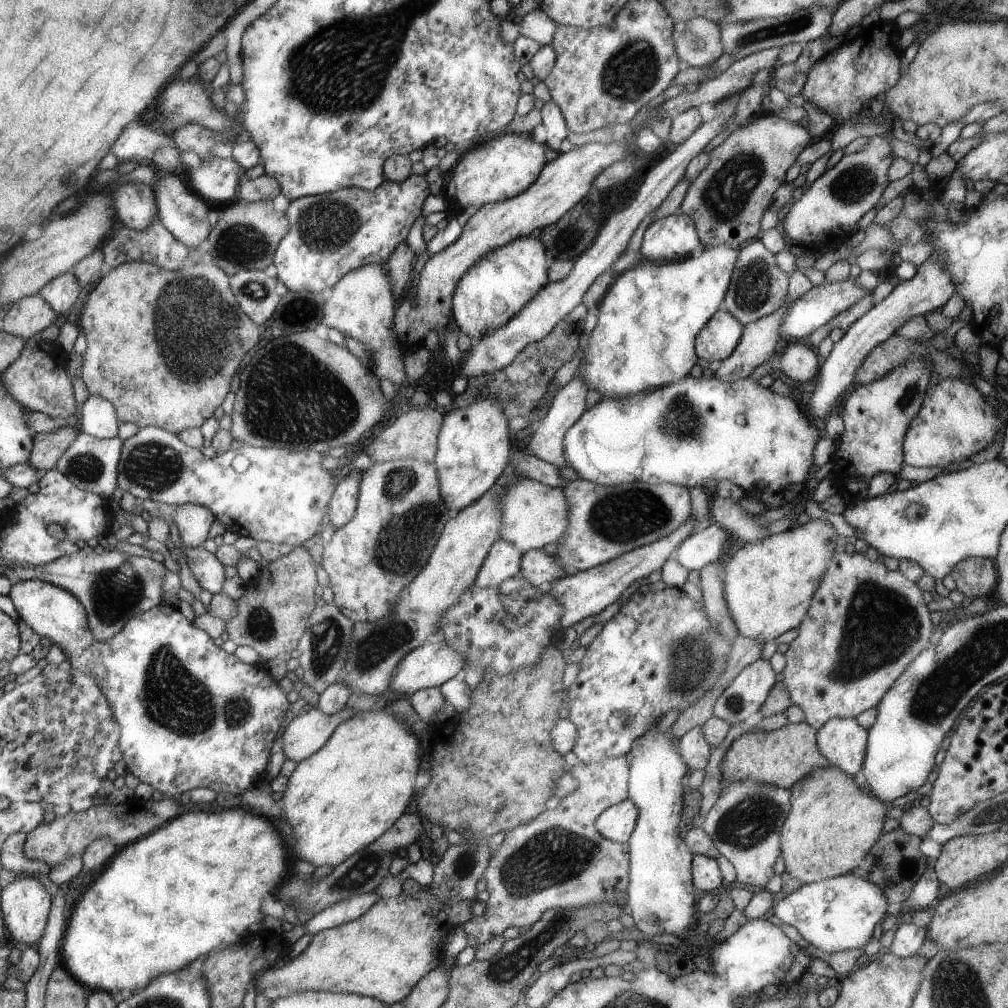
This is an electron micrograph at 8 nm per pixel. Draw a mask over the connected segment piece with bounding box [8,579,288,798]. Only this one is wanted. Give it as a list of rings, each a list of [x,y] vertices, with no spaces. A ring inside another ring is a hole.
[[[29,579],[13,584],[8,597],[10,597],[16,607],[19,619],[23,620],[40,637],[49,638],[52,644],[60,646],[74,670],[81,670],[81,672],[97,678],[97,684],[100,686],[101,692],[105,694],[106,700],[112,706],[114,717],[117,718],[118,726],[121,729],[119,758],[126,763],[126,771],[138,778],[140,783],[149,784],[154,791],[160,792],[163,796],[178,798],[188,791],[192,792],[194,789],[201,788],[210,793],[230,792],[230,794],[238,794],[240,796],[240,793],[244,792],[244,790],[250,790],[250,786],[256,786],[256,782],[259,782],[258,778],[262,776],[262,772],[266,770],[266,764],[270,760],[272,742],[274,742],[278,730],[282,728],[282,720],[284,720],[284,714],[288,710],[286,694],[278,686],[279,682],[276,682],[262,668],[262,665],[250,666],[240,662],[235,654],[226,654],[224,650],[220,650],[220,647],[216,648],[212,638],[204,630],[194,628],[192,622],[188,622],[180,614],[180,610],[174,606],[166,606],[162,603],[159,606],[154,606],[151,610],[146,610],[146,612],[134,616],[132,620],[128,620],[128,623],[122,626],[122,630],[116,632],[110,640],[101,642],[94,637],[90,629],[89,616],[85,606],[68,589],[59,588],[57,585],[49,584],[45,581]]]

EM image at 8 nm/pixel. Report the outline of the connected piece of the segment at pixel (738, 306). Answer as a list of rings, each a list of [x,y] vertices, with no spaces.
[[[760,238],[746,243],[739,252],[737,265],[733,271],[732,286],[724,303],[726,309],[741,324],[748,325],[769,316],[786,304],[791,274],[778,267],[775,255],[762,244]]]

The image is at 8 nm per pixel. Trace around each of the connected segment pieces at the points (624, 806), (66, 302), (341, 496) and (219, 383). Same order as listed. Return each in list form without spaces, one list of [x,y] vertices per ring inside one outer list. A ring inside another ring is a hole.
[[[624,800],[602,812],[597,820],[597,830],[605,837],[605,840],[622,845],[627,844],[633,835],[641,810],[636,807],[632,800]]]
[[[69,271],[46,284],[39,294],[53,306],[58,315],[62,315],[74,306],[81,292],[82,286]]]
[[[352,470],[339,482],[330,504],[330,521],[335,529],[342,528],[356,516],[362,470]]]
[[[131,261],[109,270],[98,282],[92,294],[90,294],[81,320],[81,332],[86,337],[88,348],[86,348],[86,352],[83,355],[84,365],[82,366],[82,370],[80,370],[80,377],[86,387],[88,387],[90,396],[102,396],[102,398],[106,398],[114,406],[120,423],[136,424],[140,429],[152,426],[180,434],[180,432],[186,429],[202,426],[214,414],[214,410],[218,406],[222,406],[226,394],[230,392],[232,378],[234,378],[234,374],[240,368],[240,362],[244,360],[246,352],[250,348],[254,348],[254,344],[258,344],[258,340],[262,336],[260,330],[258,330],[258,326],[250,318],[244,316],[244,312],[240,310],[240,306],[238,306],[232,290],[228,290],[228,288],[230,288],[228,276],[216,264],[208,264],[208,266],[206,264],[194,264],[192,268],[180,268],[176,272],[171,272],[163,270],[154,264]]]

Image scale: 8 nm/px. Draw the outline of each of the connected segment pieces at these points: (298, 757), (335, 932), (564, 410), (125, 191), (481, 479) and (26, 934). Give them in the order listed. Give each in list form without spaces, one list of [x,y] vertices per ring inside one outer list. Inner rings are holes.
[[[317,708],[306,714],[298,714],[286,726],[286,731],[282,732],[282,750],[286,759],[298,763],[313,756],[322,749],[332,732],[344,720],[350,720],[356,714],[360,714],[360,711],[356,712],[348,708],[340,710],[334,716],[322,714]]]
[[[423,889],[417,897],[401,893],[395,898],[380,898],[366,914],[342,926],[318,932],[312,937],[308,948],[298,958],[287,958],[281,968],[265,971],[256,981],[255,991],[268,1001],[278,1000],[294,992],[332,992],[370,996],[386,1006],[406,999],[430,972],[442,967],[447,936],[454,928],[473,919],[472,904],[475,900],[462,900],[455,904],[440,904],[432,892]]]
[[[580,374],[575,375],[568,384],[560,388],[556,396],[552,399],[548,413],[537,425],[534,425],[534,434],[532,438],[525,441],[525,450],[542,461],[554,464],[556,468],[566,467],[566,458],[563,452],[563,439],[566,432],[576,424],[578,418],[586,412],[586,396],[588,393],[588,384]]]
[[[134,181],[120,186],[114,192],[114,212],[118,223],[144,230],[152,220],[157,220],[152,187]]]
[[[491,398],[476,400],[466,408],[453,407],[444,412],[435,464],[441,478],[442,497],[452,513],[458,514],[470,504],[477,503],[508,468],[508,456],[512,452],[510,423],[502,402]]]
[[[16,878],[1,890],[1,912],[4,914],[13,945],[35,947],[38,940],[45,935],[46,924],[49,923],[49,916],[52,913],[50,894],[36,878]]]

